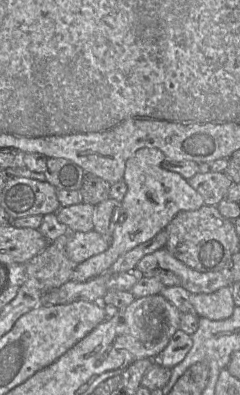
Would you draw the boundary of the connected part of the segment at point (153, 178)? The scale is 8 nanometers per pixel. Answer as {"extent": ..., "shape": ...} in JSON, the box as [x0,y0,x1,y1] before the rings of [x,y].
{"extent":[72,148,204,282],"shape":[[[156,148],[139,149],[127,160],[123,175],[127,191],[121,201],[119,219],[110,245],[104,252],[77,264],[72,273],[72,281],[85,282],[106,272],[121,255],[164,230],[179,212],[198,210],[204,205],[202,196],[186,179],[162,167],[164,160],[164,154]]]}

